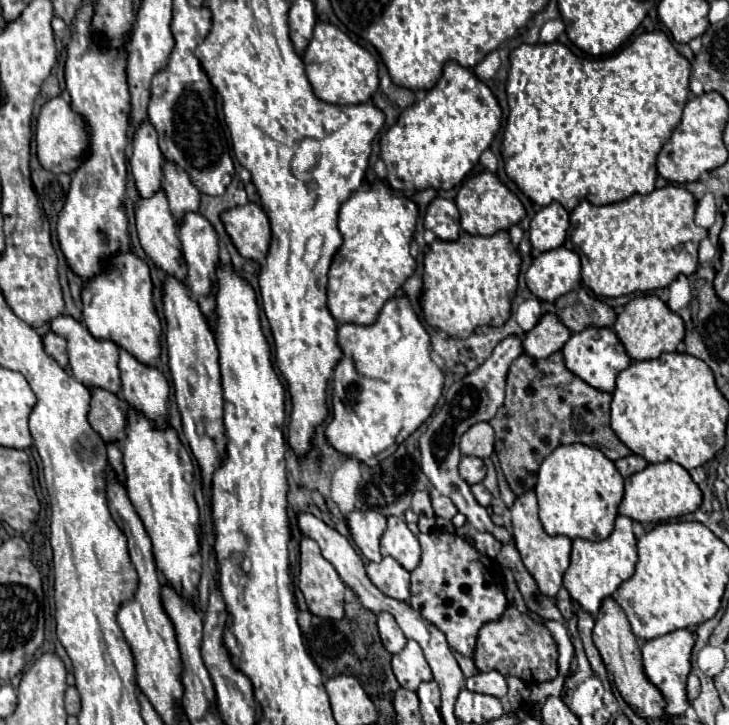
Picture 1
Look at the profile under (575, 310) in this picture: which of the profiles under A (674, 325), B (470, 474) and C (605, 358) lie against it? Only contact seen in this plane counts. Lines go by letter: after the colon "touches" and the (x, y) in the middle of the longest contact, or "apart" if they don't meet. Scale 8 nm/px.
A: touches (615, 319)
B: apart
C: touches (592, 326)

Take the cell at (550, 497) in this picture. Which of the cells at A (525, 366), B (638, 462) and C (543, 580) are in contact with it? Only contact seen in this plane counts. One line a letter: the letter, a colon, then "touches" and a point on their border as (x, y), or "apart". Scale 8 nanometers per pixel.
A: touches (551, 452)
B: touches (618, 470)
C: touches (542, 523)

